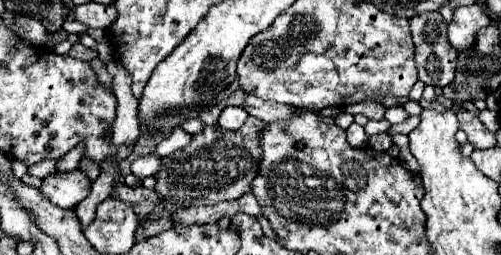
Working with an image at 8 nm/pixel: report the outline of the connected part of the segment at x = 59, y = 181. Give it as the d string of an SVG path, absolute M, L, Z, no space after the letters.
M78 170L56 172L42 180L40 192L60 208L74 208L90 194L90 180Z

